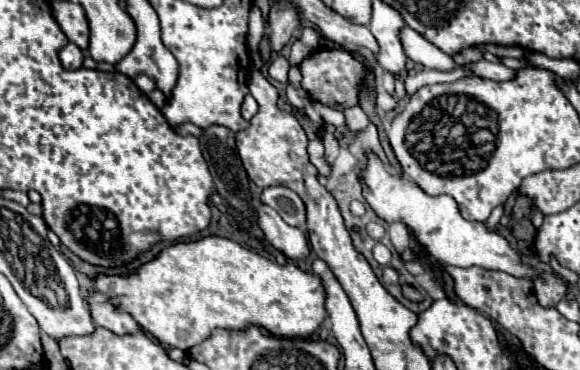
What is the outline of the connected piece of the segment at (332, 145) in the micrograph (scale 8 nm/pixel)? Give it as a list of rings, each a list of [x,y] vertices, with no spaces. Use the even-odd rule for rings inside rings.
[[[331,124],[325,126],[323,136],[321,136],[321,142],[325,146],[325,160],[327,160],[329,166],[333,166],[333,162],[335,162],[335,158],[339,154],[339,148],[341,148],[339,138],[335,136],[335,126],[331,126]]]

